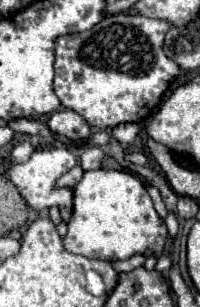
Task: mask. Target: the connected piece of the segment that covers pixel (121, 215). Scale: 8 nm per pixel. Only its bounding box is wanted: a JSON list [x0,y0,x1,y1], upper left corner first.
[62,170,168,262]

